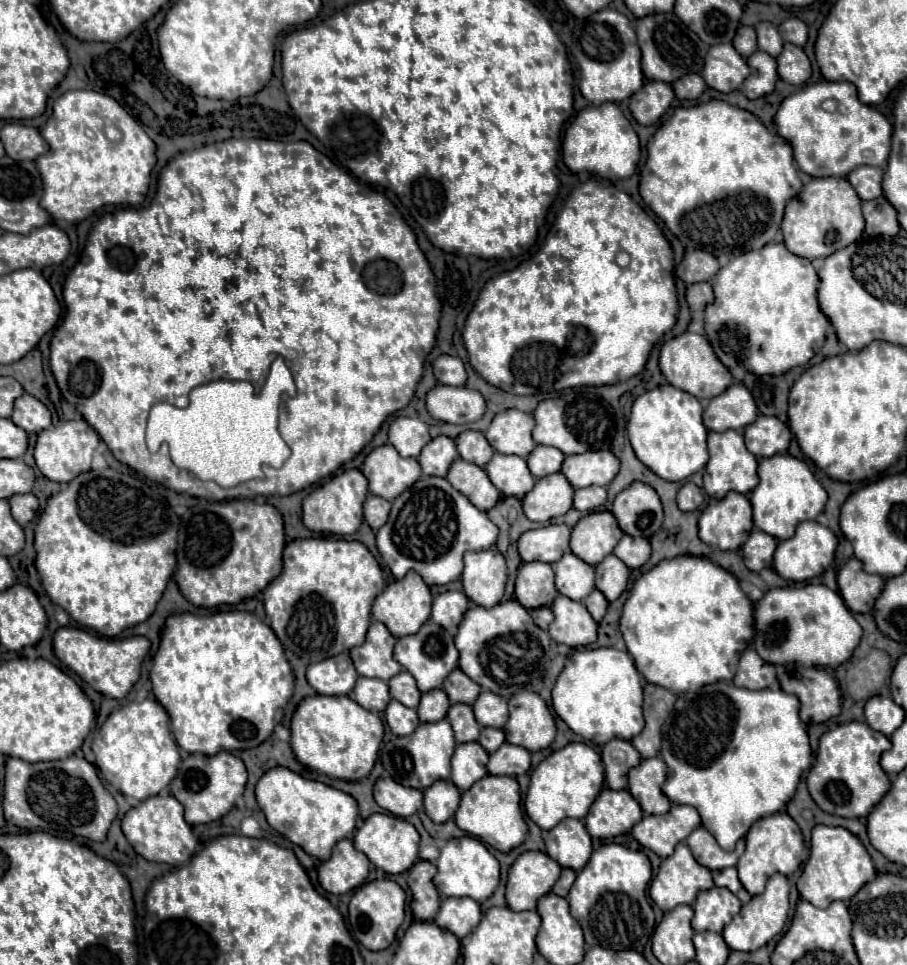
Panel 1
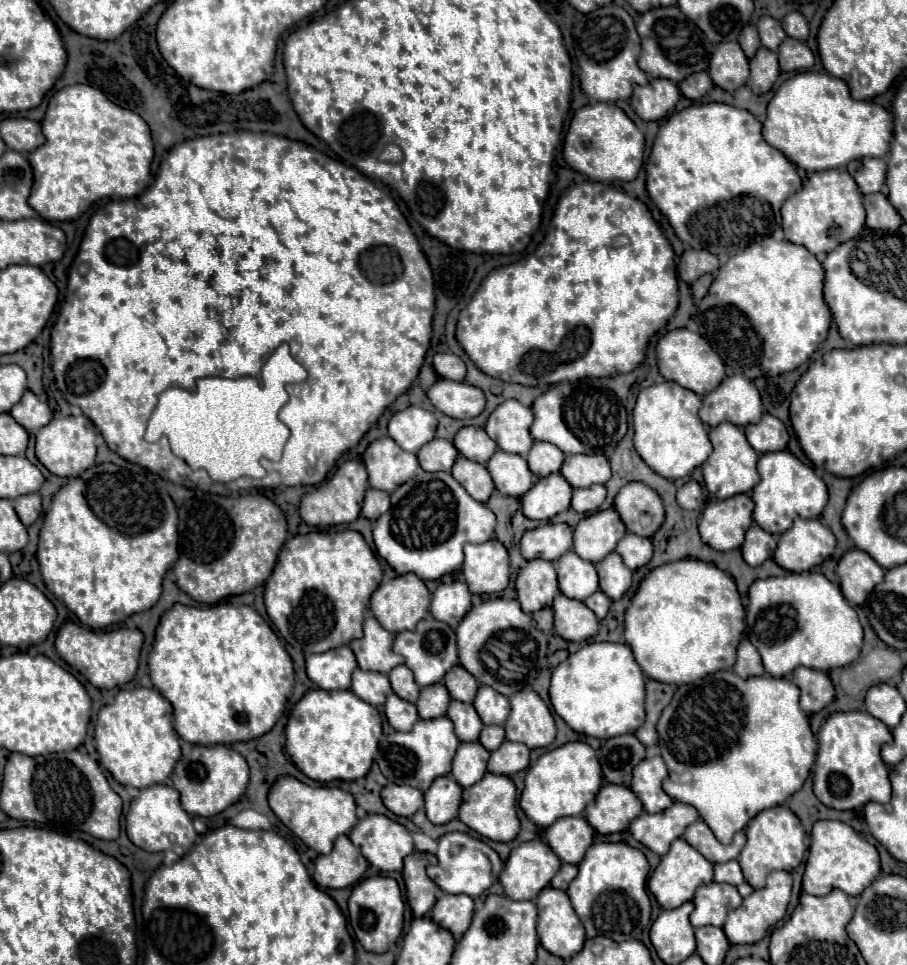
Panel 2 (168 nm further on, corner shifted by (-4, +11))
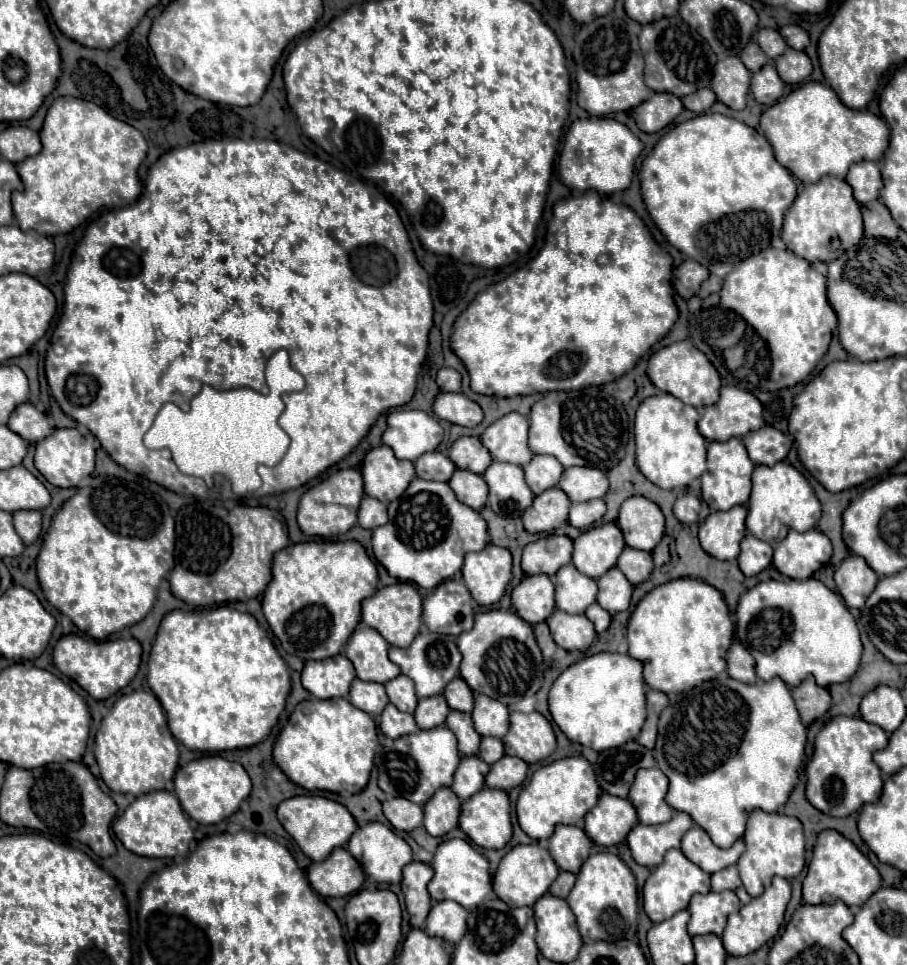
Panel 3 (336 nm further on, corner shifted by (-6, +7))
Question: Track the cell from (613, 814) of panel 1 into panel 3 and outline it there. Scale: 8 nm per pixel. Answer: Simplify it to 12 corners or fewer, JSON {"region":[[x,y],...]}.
{"region":[[602,794],[584,818],[600,846],[620,844],[638,822],[628,798]]}

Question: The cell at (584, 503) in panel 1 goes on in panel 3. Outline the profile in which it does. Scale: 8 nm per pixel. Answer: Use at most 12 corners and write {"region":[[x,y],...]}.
{"region":[[604,500],[572,504],[568,522],[580,530],[602,520]]}

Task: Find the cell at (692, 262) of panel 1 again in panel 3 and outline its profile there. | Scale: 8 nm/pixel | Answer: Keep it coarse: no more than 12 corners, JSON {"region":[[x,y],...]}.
{"region":[[686,258],[674,272],[674,290],[688,300],[710,274]]}

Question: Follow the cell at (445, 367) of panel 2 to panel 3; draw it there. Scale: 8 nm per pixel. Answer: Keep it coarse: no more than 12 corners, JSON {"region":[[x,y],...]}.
{"region":[[440,368],[436,384],[442,392],[460,392],[460,374]]}

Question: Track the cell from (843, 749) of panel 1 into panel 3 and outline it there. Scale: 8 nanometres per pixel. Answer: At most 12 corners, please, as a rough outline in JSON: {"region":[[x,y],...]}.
{"region":[[836,716],[814,738],[806,798],[850,816],[882,792],[886,732]]}

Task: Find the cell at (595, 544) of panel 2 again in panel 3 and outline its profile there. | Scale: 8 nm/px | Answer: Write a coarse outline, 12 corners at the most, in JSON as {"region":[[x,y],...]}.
{"region":[[614,522],[574,540],[572,564],[596,580],[624,546]]}

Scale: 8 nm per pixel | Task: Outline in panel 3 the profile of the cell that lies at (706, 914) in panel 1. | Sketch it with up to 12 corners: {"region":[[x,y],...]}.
{"region":[[732,890],[696,894],[688,934],[720,936],[740,910]]}

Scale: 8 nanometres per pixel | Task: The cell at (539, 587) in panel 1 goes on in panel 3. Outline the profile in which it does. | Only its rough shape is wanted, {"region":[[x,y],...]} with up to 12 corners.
{"region":[[526,576],[512,590],[512,608],[528,624],[554,612],[550,576]]}

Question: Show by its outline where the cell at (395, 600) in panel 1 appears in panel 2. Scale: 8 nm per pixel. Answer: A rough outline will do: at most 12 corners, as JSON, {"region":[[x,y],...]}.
{"region":[[416,574],[378,586],[370,608],[390,632],[414,630],[432,594]]}

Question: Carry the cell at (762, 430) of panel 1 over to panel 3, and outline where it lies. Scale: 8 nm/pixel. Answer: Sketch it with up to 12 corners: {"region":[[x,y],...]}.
{"region":[[772,426],[742,438],[754,464],[776,464],[792,440]]}

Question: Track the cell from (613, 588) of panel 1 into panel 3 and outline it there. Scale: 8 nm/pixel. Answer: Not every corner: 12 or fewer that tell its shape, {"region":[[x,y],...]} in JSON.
{"region":[[618,568],[596,580],[598,604],[616,614],[630,606],[634,586]]}

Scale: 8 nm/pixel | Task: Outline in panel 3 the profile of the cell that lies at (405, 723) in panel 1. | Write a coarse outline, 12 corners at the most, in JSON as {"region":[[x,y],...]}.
{"region":[[388,704],[380,716],[380,730],[388,738],[418,732],[412,714]]}

